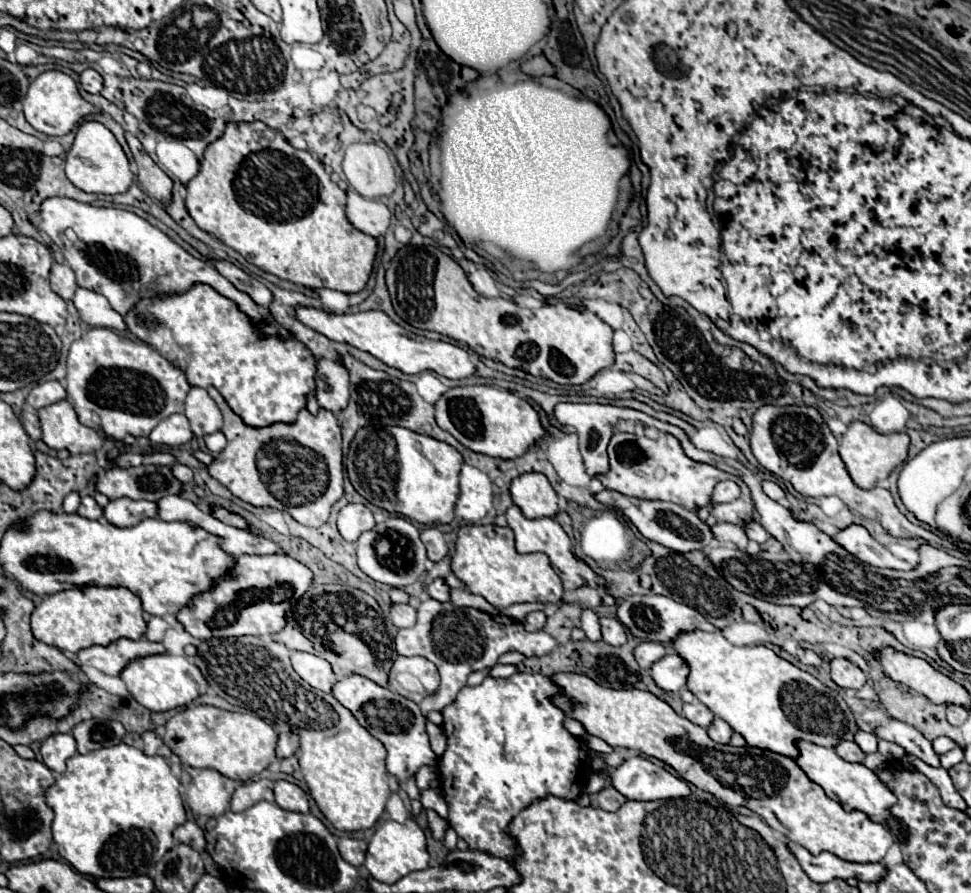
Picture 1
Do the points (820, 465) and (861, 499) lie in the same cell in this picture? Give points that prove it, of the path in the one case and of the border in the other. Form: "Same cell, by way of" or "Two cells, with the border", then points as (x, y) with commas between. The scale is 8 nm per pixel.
Same cell, by way of (833, 483)

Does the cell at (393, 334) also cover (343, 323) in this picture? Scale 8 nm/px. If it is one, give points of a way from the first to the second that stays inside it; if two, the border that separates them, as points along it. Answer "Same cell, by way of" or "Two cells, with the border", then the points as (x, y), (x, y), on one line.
Same cell, by way of (368, 331)

